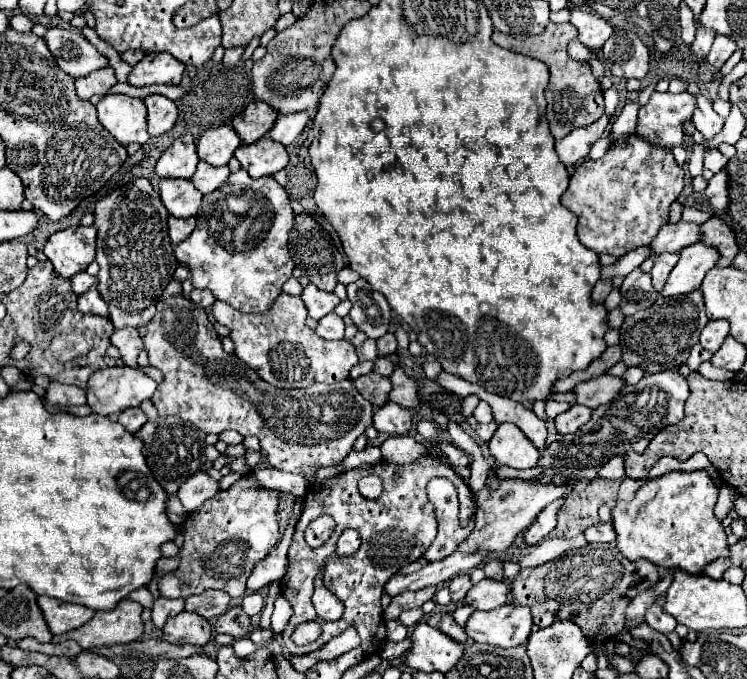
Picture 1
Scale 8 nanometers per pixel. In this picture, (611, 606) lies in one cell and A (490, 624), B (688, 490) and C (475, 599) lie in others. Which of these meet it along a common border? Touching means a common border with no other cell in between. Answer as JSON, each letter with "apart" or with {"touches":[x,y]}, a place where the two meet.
{"A":{"touches":[527,608]},"B":{"touches":[636,560]},"C":{"touches":[509,591]}}

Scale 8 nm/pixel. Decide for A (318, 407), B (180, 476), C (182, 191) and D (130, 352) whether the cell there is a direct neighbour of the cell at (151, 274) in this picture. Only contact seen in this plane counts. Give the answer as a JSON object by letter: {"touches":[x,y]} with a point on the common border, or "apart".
{"A":{"touches":[158,300]},"B":"apart","C":{"touches":[160,199]},"D":{"touches":[125,326]}}

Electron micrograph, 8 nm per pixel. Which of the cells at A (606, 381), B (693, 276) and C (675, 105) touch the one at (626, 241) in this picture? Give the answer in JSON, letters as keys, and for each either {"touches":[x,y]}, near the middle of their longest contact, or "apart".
{"A":"apart","B":"apart","C":{"touches":[650,142]}}

